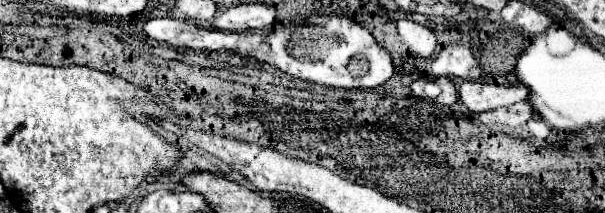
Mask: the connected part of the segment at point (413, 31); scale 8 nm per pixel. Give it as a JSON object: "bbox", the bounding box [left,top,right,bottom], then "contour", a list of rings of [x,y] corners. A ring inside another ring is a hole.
{"bbox":[398,20,436,58],"contour":[[[398,20],[398,34],[400,40],[406,44],[408,52],[420,58],[430,58],[436,50],[436,38],[426,28],[412,20]]]}

